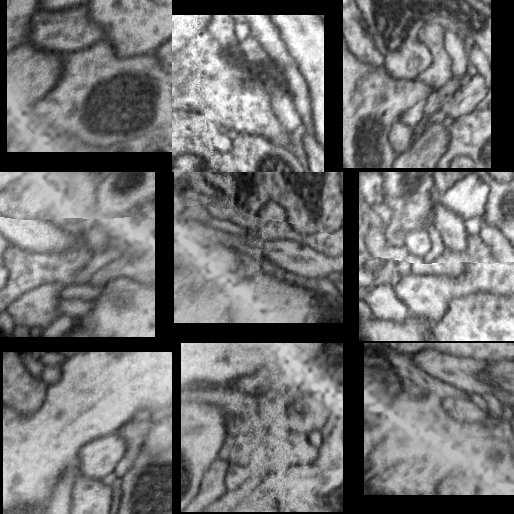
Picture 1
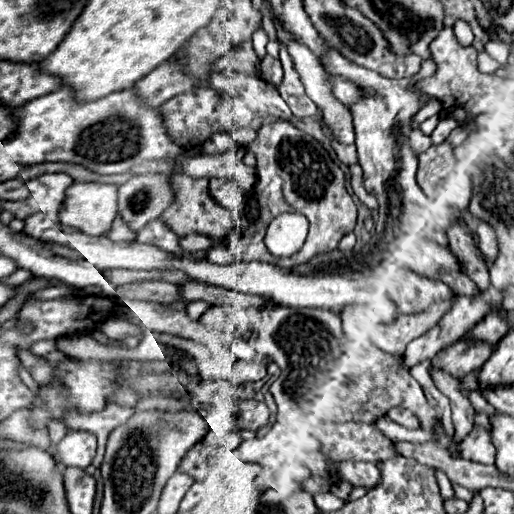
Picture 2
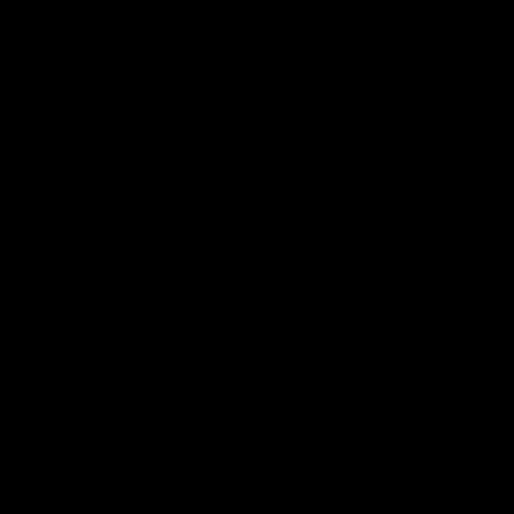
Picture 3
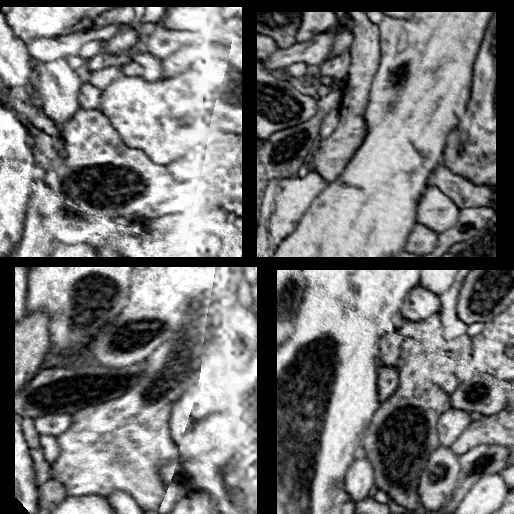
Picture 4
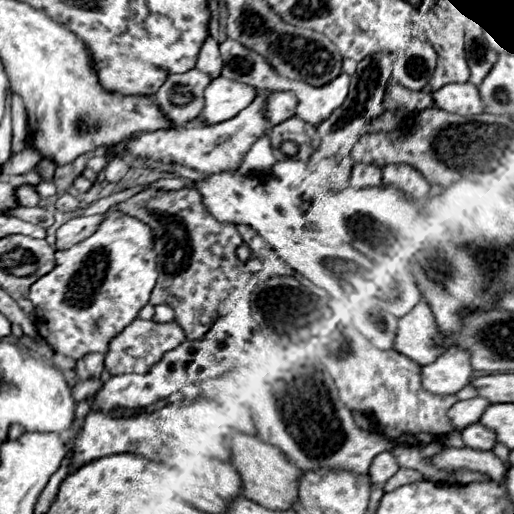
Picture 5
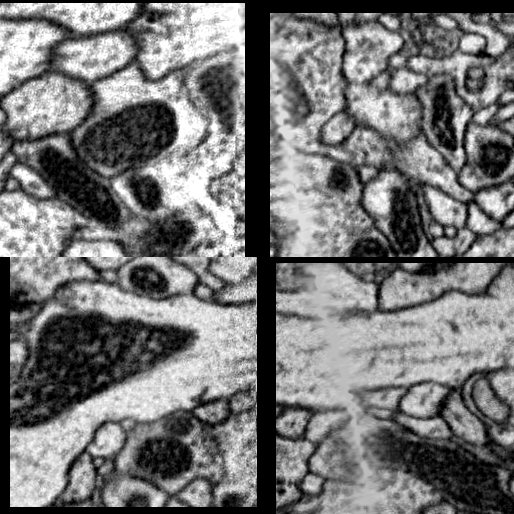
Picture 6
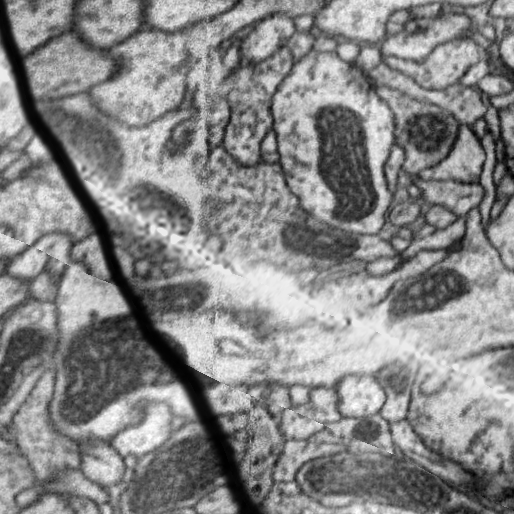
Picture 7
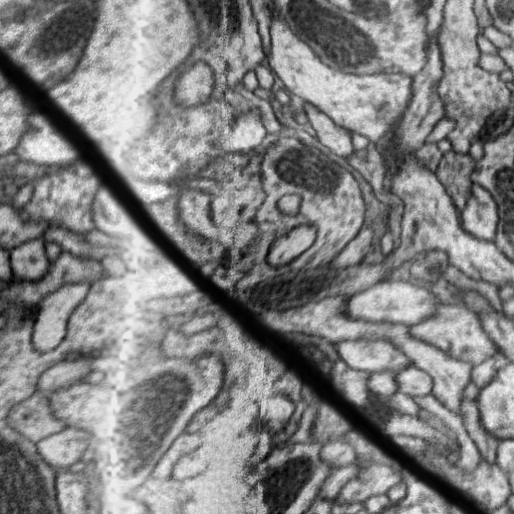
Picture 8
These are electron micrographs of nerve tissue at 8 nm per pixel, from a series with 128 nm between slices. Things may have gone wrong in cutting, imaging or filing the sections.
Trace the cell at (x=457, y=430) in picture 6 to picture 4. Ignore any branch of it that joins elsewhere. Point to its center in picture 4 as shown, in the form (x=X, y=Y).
(x=465, y=192)

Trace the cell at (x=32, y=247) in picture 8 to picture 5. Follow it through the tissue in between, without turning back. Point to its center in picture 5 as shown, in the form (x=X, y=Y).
(x=476, y=435)

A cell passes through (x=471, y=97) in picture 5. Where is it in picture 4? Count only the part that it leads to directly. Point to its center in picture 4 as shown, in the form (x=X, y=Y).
(x=452, y=423)

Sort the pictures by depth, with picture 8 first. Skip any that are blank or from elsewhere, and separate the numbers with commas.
8, 2, 1, 6, 4, 7, 5

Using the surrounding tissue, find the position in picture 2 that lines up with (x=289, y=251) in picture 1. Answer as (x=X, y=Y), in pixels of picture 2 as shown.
(x=267, y=273)

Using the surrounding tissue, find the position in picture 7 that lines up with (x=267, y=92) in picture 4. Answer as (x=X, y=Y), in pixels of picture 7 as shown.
(x=360, y=185)

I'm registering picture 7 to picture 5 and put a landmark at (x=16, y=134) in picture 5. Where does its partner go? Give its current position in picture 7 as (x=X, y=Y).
(x=490, y=246)

